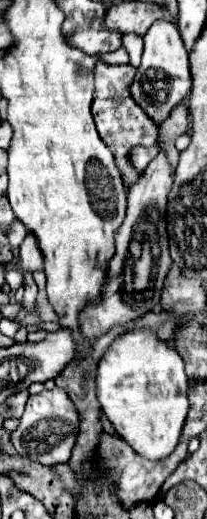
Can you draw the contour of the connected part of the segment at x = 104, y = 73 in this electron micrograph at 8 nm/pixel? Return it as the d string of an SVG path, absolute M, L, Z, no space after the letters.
M98 63L94 67L95 91L92 102L92 115L102 141L110 147L116 159L116 167L122 175L126 187L132 187L140 179L140 171L130 161L130 149L136 145L154 145L158 141L158 123L134 101L130 85L134 81L136 67L132 65L106 65Z

